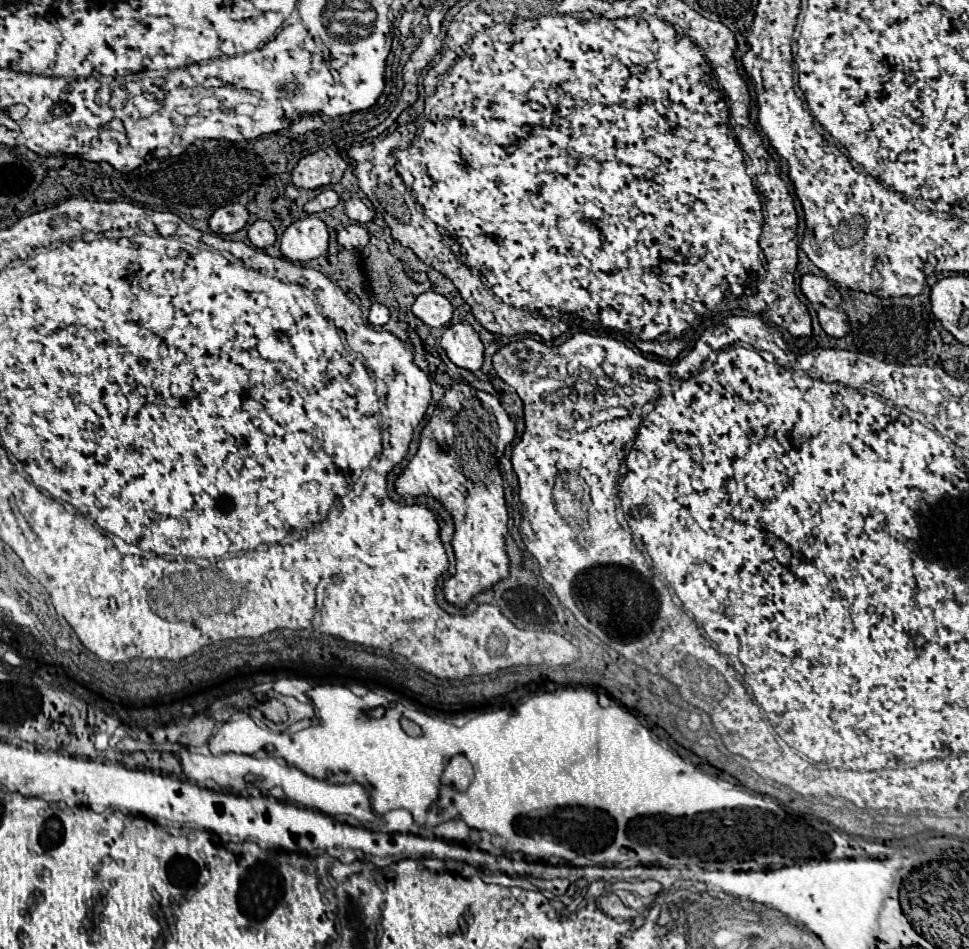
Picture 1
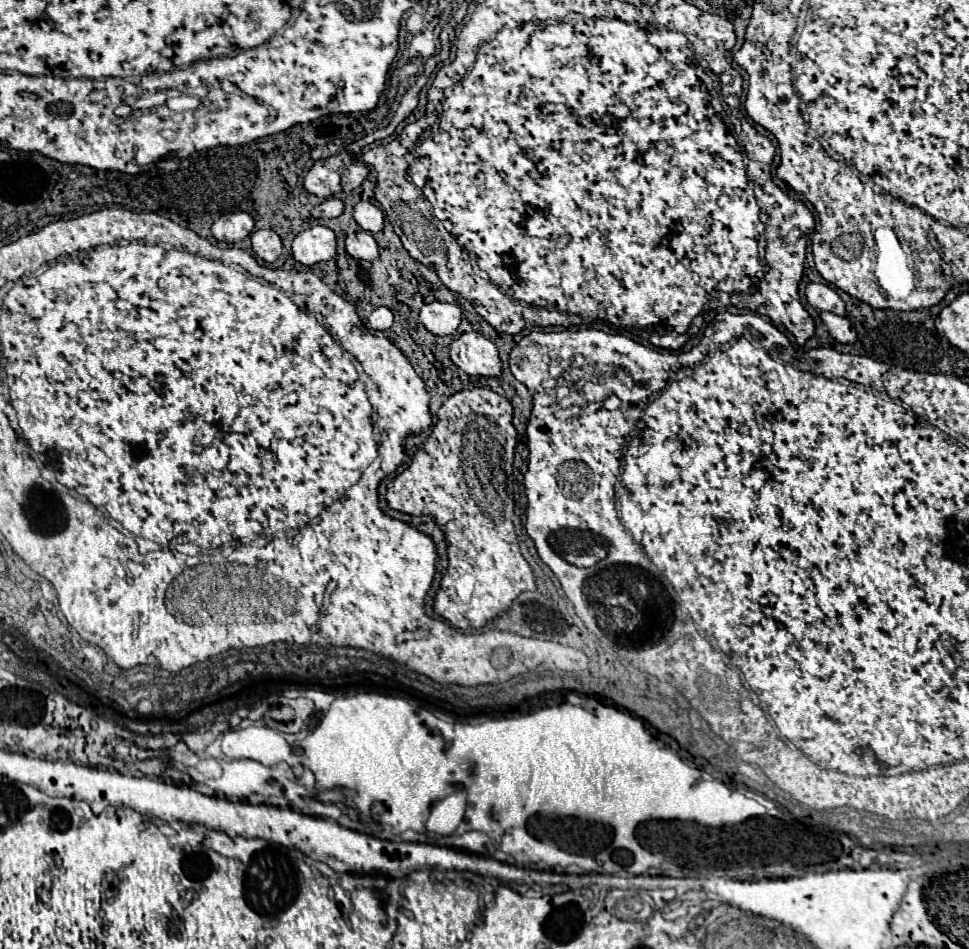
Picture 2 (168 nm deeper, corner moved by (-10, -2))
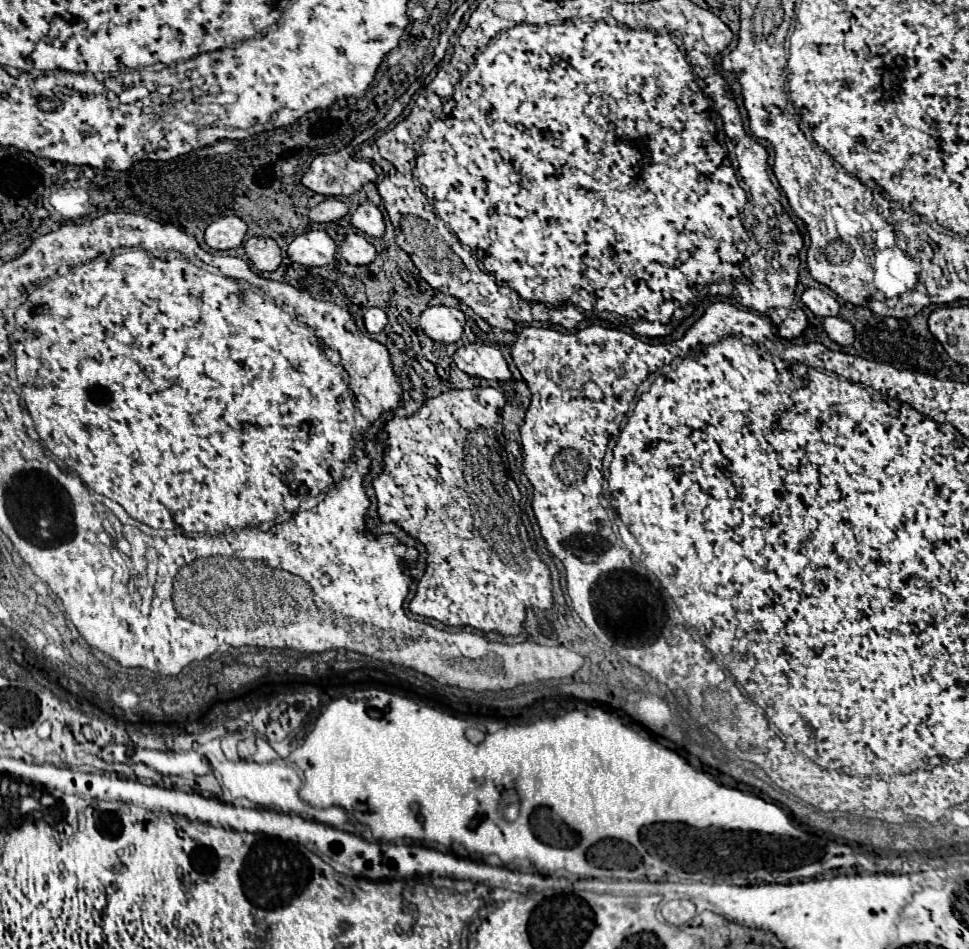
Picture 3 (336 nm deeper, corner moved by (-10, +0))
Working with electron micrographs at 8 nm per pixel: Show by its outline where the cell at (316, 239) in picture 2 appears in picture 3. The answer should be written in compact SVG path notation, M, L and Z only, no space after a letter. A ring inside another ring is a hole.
M311 230L307 234L301 234L287 248L287 256L293 262L309 268L331 264L335 258L335 252L337 252L337 246L325 230Z

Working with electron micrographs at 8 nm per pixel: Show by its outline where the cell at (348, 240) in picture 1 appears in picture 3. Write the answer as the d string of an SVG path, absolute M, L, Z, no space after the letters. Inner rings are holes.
M349 234L339 248L341 256L353 264L353 266L367 266L375 260L377 252L373 248L373 244L367 242L367 238L363 234Z

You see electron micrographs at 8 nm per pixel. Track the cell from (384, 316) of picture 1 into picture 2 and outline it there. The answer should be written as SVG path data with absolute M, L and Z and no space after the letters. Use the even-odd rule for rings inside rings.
M379 306L369 316L369 324L371 324L373 330L389 330L391 324L393 324L393 312L385 306Z

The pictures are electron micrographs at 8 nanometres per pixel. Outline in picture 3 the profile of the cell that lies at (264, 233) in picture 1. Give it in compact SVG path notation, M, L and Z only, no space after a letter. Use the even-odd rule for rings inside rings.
M249 238L245 242L245 254L259 272L273 272L281 264L281 250L271 238Z

